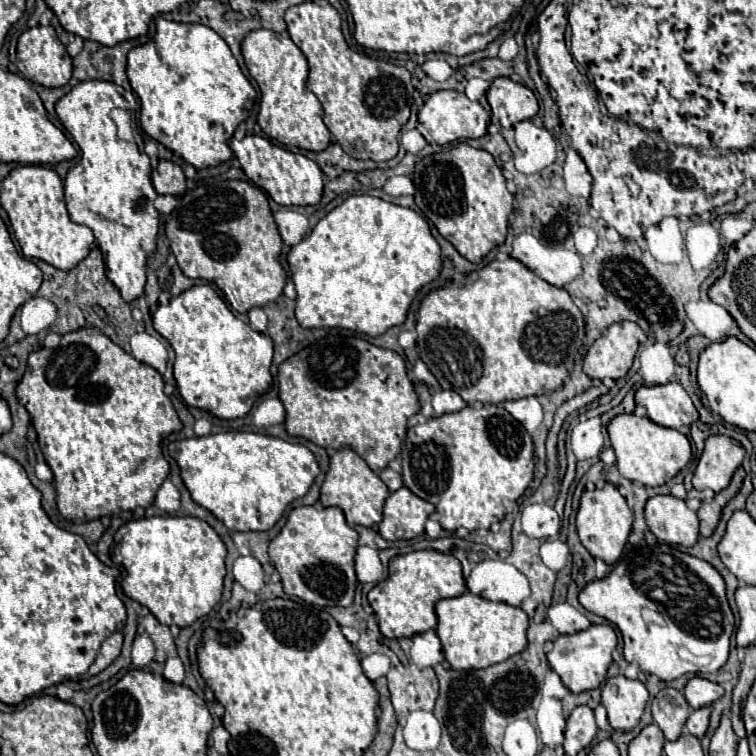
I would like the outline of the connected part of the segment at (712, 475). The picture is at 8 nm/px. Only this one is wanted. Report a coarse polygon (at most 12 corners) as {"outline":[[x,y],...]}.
{"outline":[[711,436],[693,474],[695,490],[729,486],[745,450]]}

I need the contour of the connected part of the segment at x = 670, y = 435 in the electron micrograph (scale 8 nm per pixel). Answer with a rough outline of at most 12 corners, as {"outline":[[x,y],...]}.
{"outline":[[621,414],[609,440],[623,478],[661,486],[689,460],[689,438]]}

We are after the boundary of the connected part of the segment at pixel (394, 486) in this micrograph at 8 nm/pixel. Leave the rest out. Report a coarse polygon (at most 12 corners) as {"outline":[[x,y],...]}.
{"outline":[[381,470],[379,478],[391,492],[403,486],[399,472]]}

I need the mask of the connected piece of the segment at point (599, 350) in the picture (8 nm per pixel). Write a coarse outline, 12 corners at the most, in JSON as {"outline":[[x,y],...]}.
{"outline":[[633,322],[609,326],[589,348],[591,380],[625,378],[645,332]]}

